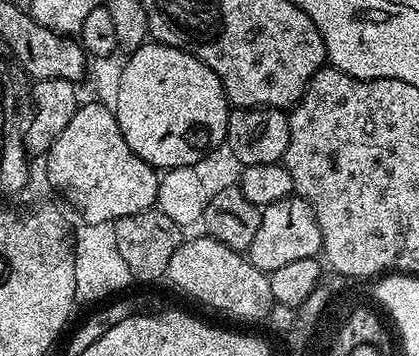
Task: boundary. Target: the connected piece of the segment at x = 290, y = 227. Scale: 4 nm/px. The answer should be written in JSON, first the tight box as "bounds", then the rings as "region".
{"bounds":[249,194,322,274],"region":[[[292,194],[281,198],[281,202],[273,202],[262,209],[261,226],[257,226],[257,234],[249,249],[249,259],[253,266],[257,266],[257,270],[270,274],[300,258],[316,258],[322,250],[321,226],[317,226],[317,218],[309,202]]]}

